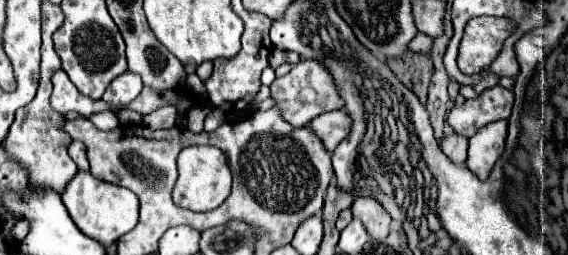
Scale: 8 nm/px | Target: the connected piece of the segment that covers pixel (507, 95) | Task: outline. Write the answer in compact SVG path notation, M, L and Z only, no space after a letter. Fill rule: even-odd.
M495 85L491 89L485 89L475 99L467 99L459 107L455 105L447 115L447 121L455 133L473 137L473 133L477 133L479 127L491 121L507 119L511 115L511 107L513 107L513 91Z

